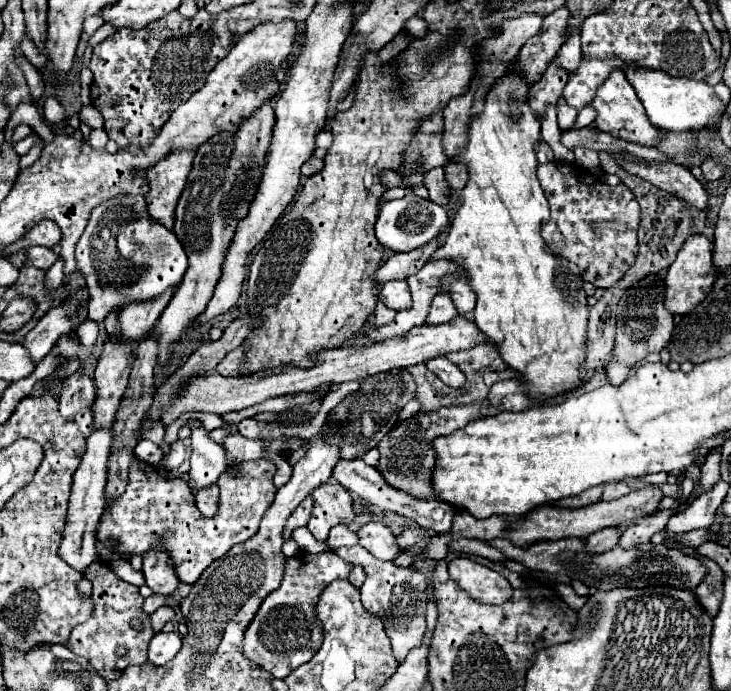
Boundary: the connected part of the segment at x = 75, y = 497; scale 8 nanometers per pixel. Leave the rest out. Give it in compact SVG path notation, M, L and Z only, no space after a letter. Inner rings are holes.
M97 429L87 439L87 451L83 455L83 461L73 477L73 491L69 499L69 511L67 511L67 525L63 531L63 541L59 545L59 557L73 569L85 571L95 559L95 531L97 523L105 511L105 483L107 483L107 461L109 461L109 447L113 441L111 429Z

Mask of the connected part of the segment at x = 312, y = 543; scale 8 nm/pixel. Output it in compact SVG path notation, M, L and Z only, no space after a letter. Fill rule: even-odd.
M301 527L297 533L293 533L293 539L307 553L333 551L341 559L345 559L353 565L361 565L365 569L367 579L361 587L361 603L373 617L379 617L385 623L385 631L391 639L391 647L393 647L393 655L395 655L397 663L403 663L407 653L421 645L421 639L425 633L425 605L427 605L427 593L425 593L427 575L423 571L417 571L415 567L397 567L391 561L379 561L363 547L329 549L327 543L315 541L313 535L307 531L307 527Z

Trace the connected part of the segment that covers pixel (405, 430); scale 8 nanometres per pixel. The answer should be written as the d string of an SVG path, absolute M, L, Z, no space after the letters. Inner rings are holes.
M479 401L475 405L465 405L465 407L445 407L439 409L431 415L415 415L409 421L403 421L399 425L395 425L379 443L379 453L381 453L381 475L385 477L385 481L389 481L389 485L417 497L417 499L425 499L433 493L431 487L431 471L435 465L435 453L433 453L433 439L439 435L449 435L455 429L463 429L471 419L481 417L481 407L489 405L489 401Z

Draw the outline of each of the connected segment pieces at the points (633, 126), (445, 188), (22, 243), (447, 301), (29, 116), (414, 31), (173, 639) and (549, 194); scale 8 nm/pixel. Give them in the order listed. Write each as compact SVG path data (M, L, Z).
M613 71L613 75L597 91L597 99L591 103L591 107L597 109L597 113L599 113L597 115L597 121L595 121L597 127L601 131L613 135L613 137L619 137L619 139L629 141L629 143L645 145L645 147L655 147L661 141L661 137L663 137L661 129L655 127L649 121L649 117L647 117L641 101L637 99L631 83L625 79L625 75L621 71Z
M437 167L433 171L427 171L425 173L425 181L423 185L427 187L429 191L429 199L441 207L445 207L449 203L449 183L445 181L445 173L443 173L443 167Z
M41 221L37 223L23 239L11 243L5 247L5 253L3 257L7 257L9 253L15 253L15 251L21 251L21 249L29 249L29 247L35 247L35 245L43 245L43 247L53 247L61 241L61 229L57 223L53 221Z
M449 275L449 277L445 277L445 279L441 281L441 293L433 299L433 305L431 305L431 311L429 311L425 323L429 323L429 325L449 323L449 321L453 321L453 319L459 315L459 311L455 309L453 301L451 301L451 297L449 297L449 293L447 293L449 283L453 283L453 281L457 281L455 275Z
M23 103L21 107L17 107L13 113L11 113L11 119L9 119L9 123L7 123L7 127L5 127L5 135L7 135L7 141L11 139L11 135L13 135L13 129L17 127L17 125L29 125L45 143L49 143L49 141L53 141L53 131L49 129L49 125L43 121L43 117L41 117L41 113L37 111L37 107L33 105L33 103Z
M418 16L410 18L404 26L404 29L413 37L424 37L427 33L427 23Z
M159 631L151 641L149 641L149 663L151 665L165 665L171 661L177 651L181 649L181 637L177 633L163 633Z
M555 161L539 165L537 177L551 207L551 219L541 229L541 237L551 253L573 261L581 273L587 273L581 275L583 281L601 289L613 287L637 257L639 203L635 195L623 183L609 187L583 169L565 169Z

